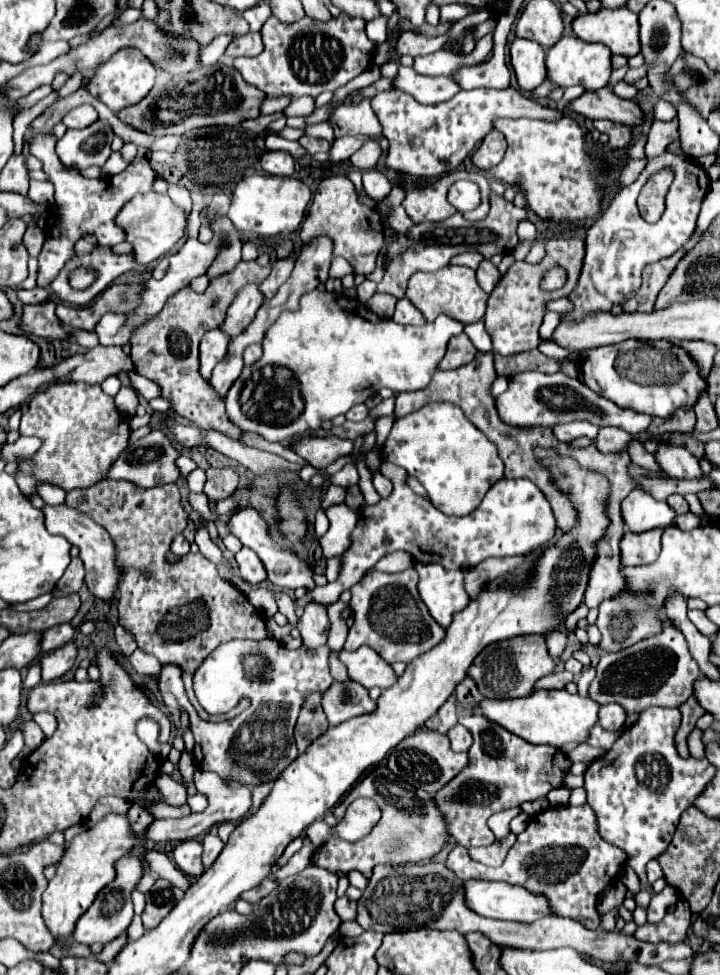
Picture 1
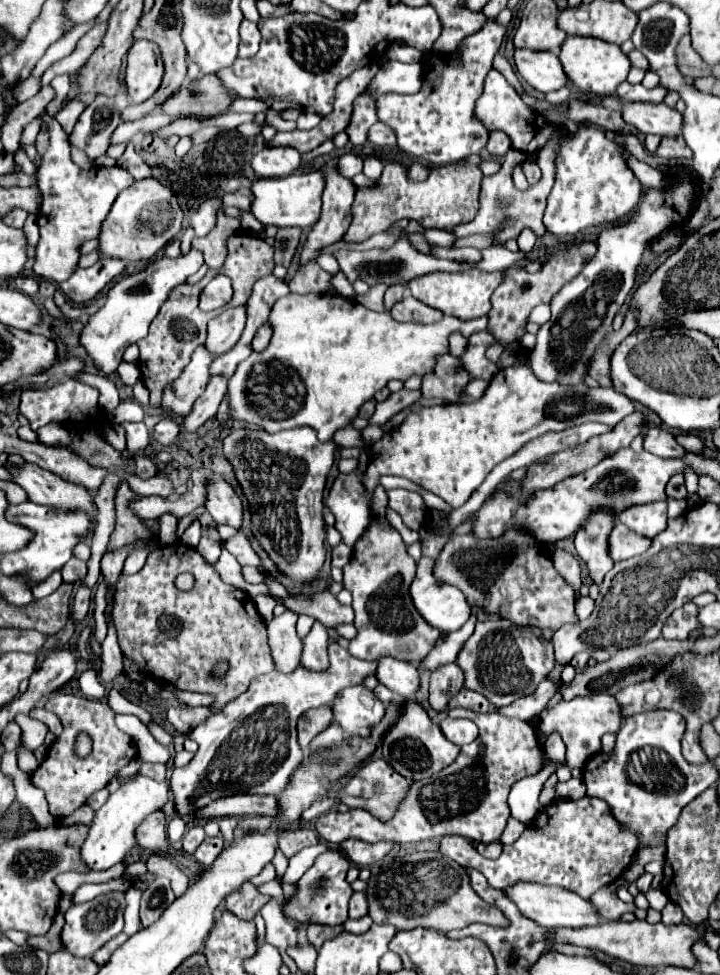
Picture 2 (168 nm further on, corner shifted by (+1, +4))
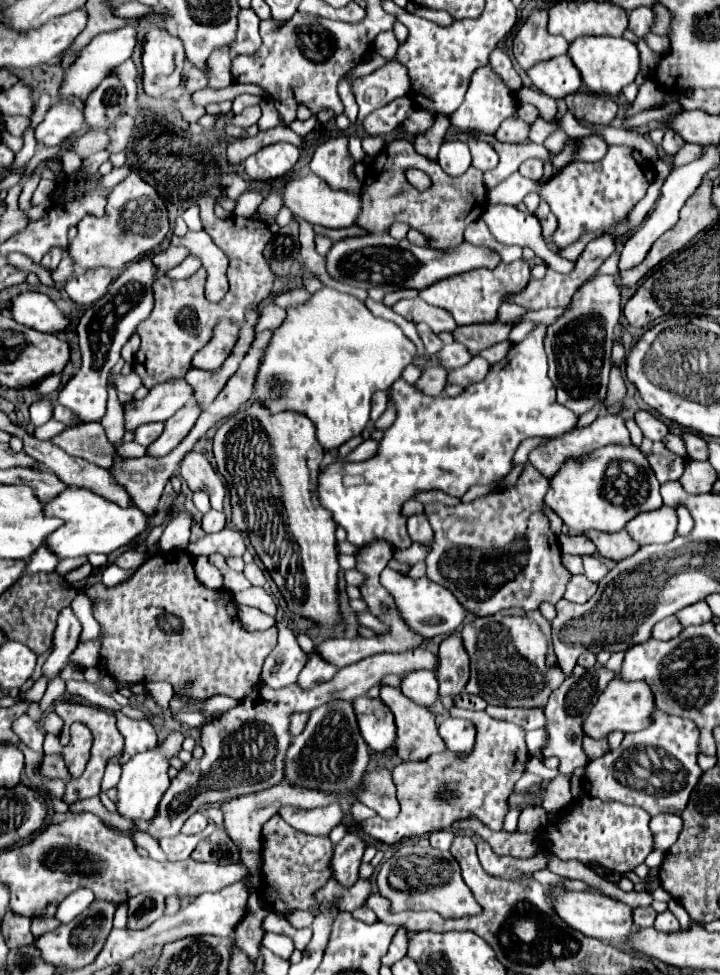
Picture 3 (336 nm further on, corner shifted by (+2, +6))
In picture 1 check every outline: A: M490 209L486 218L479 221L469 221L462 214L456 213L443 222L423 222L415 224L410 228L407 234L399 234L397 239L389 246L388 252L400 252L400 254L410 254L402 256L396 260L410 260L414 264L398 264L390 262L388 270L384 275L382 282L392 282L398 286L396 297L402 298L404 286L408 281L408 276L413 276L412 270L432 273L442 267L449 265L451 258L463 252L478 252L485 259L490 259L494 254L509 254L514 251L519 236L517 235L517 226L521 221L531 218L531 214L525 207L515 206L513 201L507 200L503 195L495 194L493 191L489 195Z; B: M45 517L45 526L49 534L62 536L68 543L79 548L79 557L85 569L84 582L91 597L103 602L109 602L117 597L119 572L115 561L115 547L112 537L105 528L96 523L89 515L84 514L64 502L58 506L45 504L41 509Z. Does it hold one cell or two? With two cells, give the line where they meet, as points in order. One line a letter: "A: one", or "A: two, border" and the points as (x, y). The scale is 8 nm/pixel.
A: one
B: one

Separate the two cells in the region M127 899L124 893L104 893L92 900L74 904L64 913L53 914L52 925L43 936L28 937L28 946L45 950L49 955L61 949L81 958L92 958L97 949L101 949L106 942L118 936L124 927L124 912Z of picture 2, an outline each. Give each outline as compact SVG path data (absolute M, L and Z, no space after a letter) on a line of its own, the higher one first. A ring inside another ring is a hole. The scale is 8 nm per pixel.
M120 892L104 893L87 902L74 904L64 912L64 926L61 932L64 949L81 958L92 958L97 949L101 949L101 946L123 931L126 908L127 899L124 893Z
M56 912L53 914L52 925L43 936L28 937L26 943L28 946L45 950L49 955L58 950L64 949L63 940L61 940L61 932L64 926L64 913Z

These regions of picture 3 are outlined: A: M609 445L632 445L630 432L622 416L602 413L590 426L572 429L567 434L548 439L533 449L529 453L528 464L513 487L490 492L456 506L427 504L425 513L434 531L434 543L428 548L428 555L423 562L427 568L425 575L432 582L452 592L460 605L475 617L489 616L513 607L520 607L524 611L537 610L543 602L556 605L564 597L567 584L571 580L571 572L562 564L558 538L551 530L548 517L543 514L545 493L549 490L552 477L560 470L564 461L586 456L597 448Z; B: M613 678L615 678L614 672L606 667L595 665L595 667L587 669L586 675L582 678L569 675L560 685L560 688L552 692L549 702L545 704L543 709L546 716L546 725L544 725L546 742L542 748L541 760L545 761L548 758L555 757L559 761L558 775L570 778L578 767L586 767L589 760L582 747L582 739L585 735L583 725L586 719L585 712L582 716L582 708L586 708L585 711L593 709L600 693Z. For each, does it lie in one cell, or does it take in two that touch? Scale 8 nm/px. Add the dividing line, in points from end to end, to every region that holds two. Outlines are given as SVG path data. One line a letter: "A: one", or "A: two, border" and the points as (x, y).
A: two, border (528, 464), (539, 471), (550, 479)
B: one

